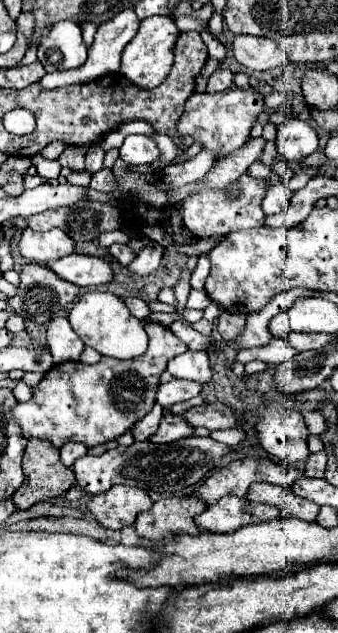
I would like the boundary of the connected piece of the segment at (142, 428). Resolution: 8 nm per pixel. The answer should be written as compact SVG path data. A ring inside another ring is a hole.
M154 404L154 408L132 426L132 436L134 440L148 440L148 436L152 436L160 424L160 418L164 416L164 408L160 408L158 404Z

